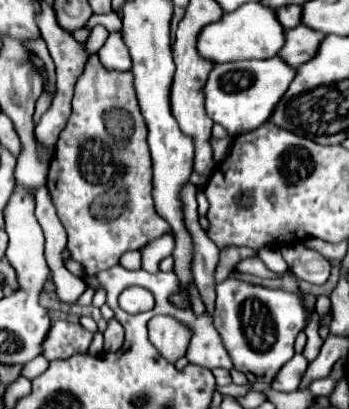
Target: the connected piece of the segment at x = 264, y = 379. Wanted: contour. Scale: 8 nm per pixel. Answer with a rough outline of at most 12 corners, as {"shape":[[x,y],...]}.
{"shape":[[233,276],[213,324],[235,368],[271,384],[317,296]]}

